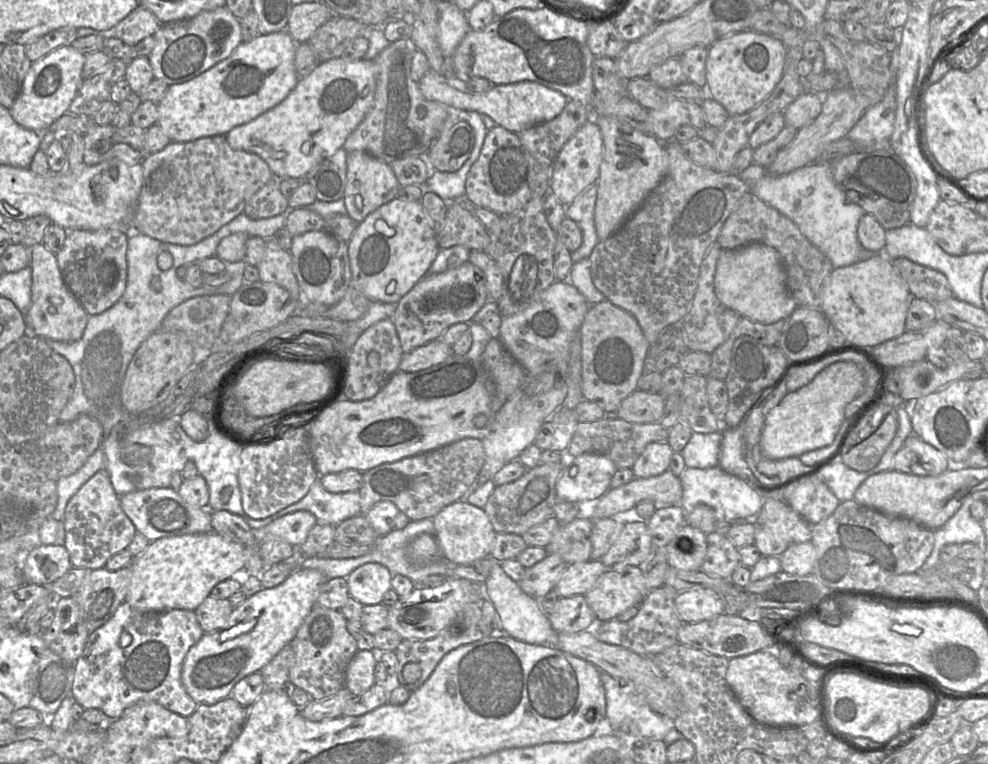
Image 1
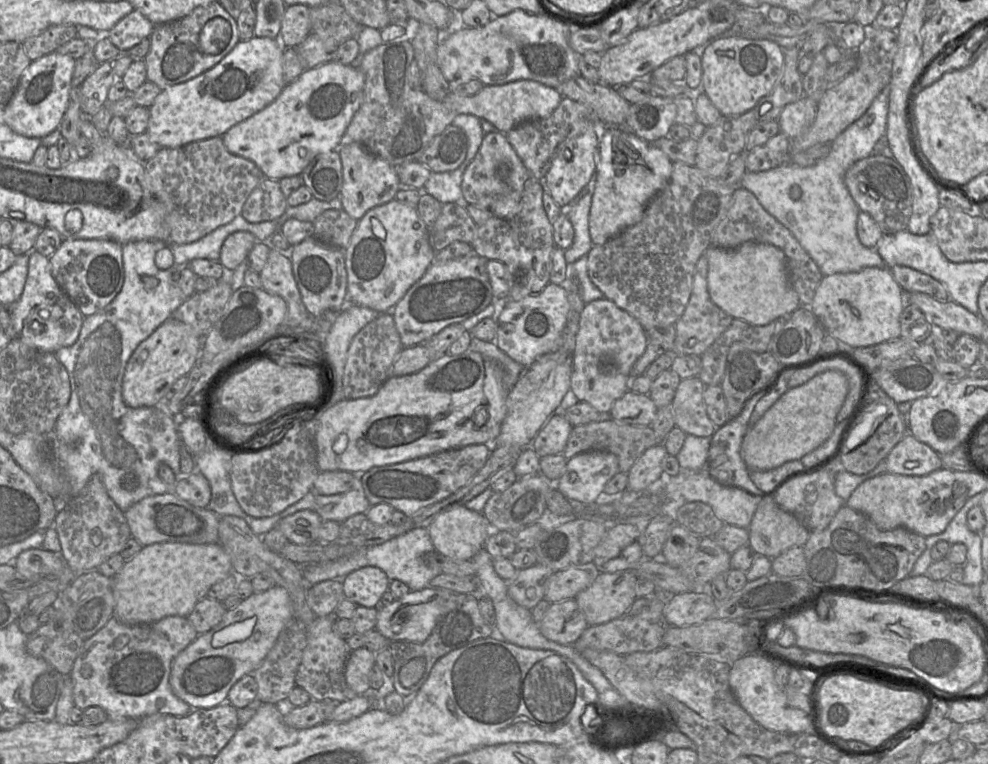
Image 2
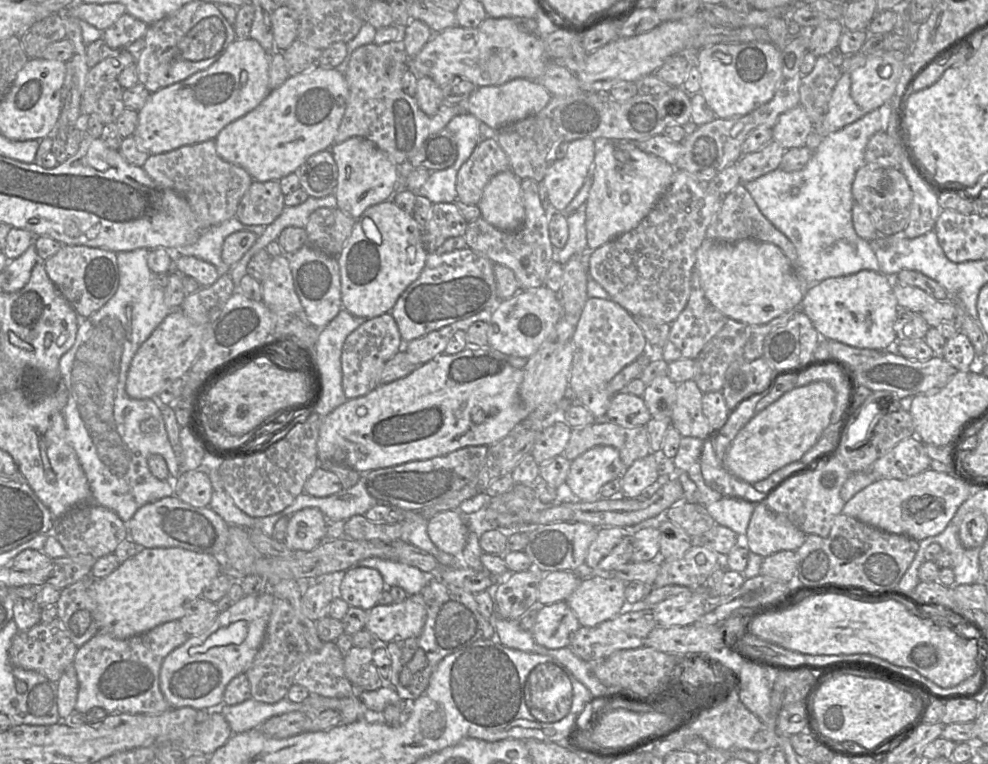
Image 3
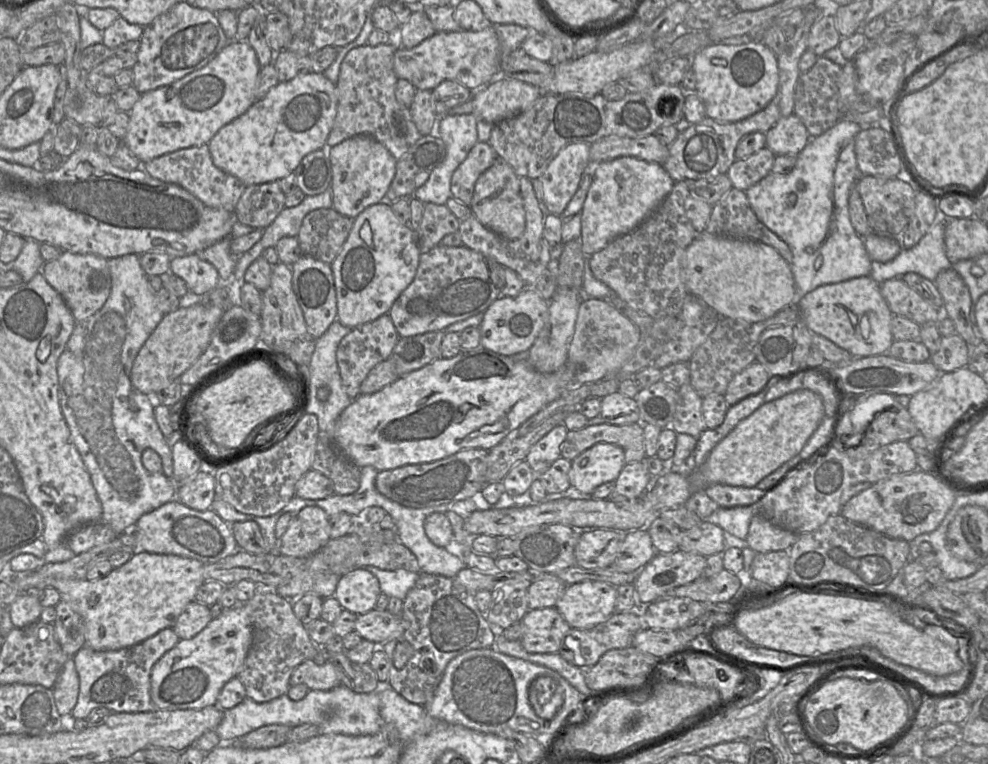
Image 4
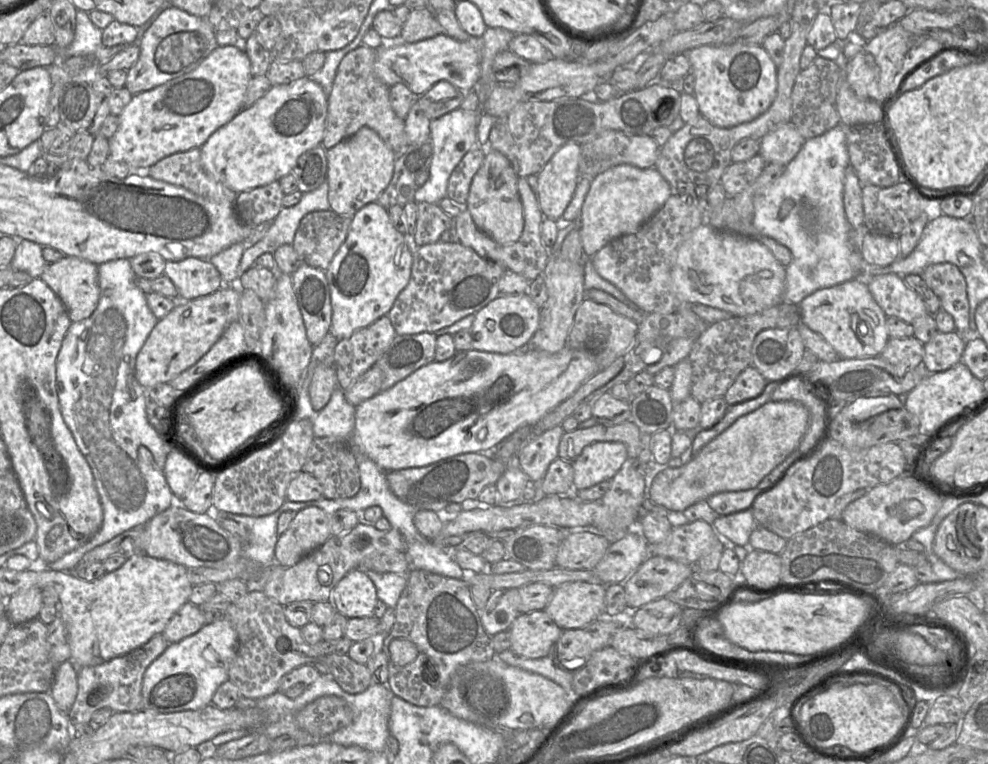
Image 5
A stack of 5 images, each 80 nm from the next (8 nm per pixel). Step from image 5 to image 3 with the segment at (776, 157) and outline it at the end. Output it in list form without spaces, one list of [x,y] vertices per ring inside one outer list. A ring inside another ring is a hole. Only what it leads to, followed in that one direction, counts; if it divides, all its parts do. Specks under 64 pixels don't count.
[[[800,105],[781,114],[772,127],[772,140],[784,149],[806,146],[812,140],[813,124]]]

